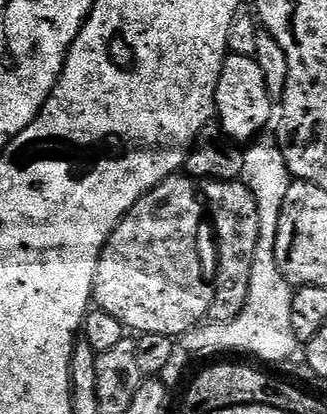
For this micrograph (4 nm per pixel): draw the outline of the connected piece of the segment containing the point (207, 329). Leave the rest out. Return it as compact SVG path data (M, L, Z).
M256 140L244 152L245 164L242 169L242 182L257 199L261 213L261 235L258 237L257 253L254 254L253 271L250 274L249 295L239 318L229 323L214 321L200 324L180 336L179 344L191 355L213 355L221 351L241 351L255 355L271 363L279 363L293 356L299 349L296 334L293 333L292 297L294 288L281 273L276 259L276 237L283 213L285 197L288 196L293 179L285 165L276 140Z

